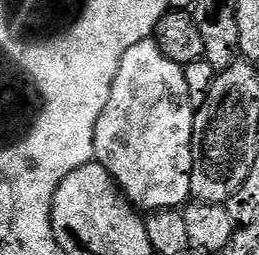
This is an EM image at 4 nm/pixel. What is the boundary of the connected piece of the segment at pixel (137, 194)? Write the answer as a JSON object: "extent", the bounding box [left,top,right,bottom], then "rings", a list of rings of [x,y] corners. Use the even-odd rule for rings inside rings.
{"extent":[94,38,194,212],"rings":[[[149,38],[130,46],[126,54],[122,54],[122,62],[118,66],[118,74],[114,74],[114,82],[110,86],[110,98],[106,98],[106,106],[98,118],[98,126],[94,130],[94,150],[96,151],[95,163],[103,166],[116,180],[120,191],[128,198],[129,204],[137,209],[149,212],[166,212],[169,210],[180,210],[189,203],[192,191],[190,190],[190,170],[192,169],[192,114],[194,104],[191,104],[190,93],[185,86],[185,78],[181,65],[166,58],[162,50],[157,46],[155,39]]]}

